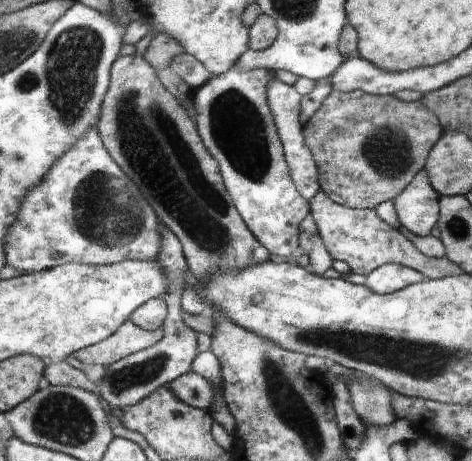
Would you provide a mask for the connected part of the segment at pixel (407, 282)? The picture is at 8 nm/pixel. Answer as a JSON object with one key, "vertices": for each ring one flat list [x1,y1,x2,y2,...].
{"vertices":[[396,263,379,266,367,277,365,285,380,294,393,293,427,279,420,271]]}

